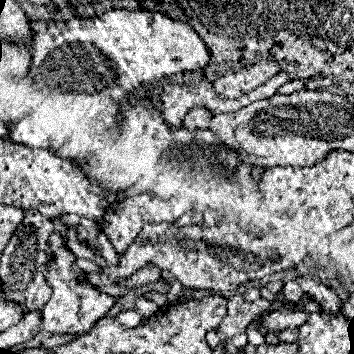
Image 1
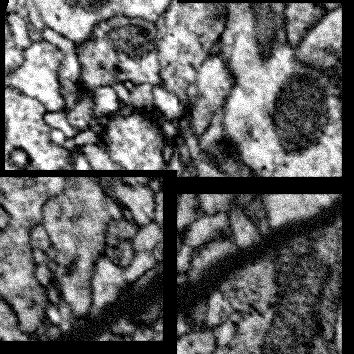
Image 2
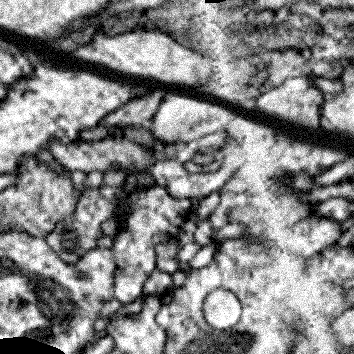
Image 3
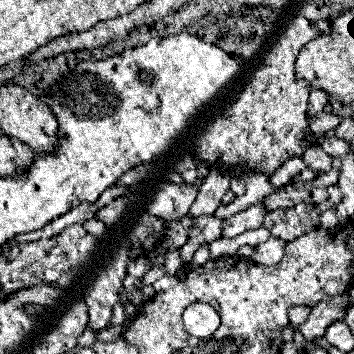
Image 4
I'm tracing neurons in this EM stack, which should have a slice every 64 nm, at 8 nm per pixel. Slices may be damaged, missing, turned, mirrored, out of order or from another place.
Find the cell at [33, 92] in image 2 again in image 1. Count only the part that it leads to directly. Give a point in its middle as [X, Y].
[74, 307]

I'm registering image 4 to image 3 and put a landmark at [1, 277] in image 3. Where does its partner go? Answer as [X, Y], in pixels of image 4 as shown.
[22, 322]

